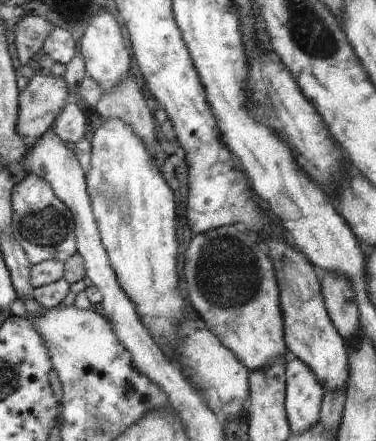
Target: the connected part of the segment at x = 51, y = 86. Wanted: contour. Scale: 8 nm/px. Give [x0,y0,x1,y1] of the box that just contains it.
[20,74,69,140]

